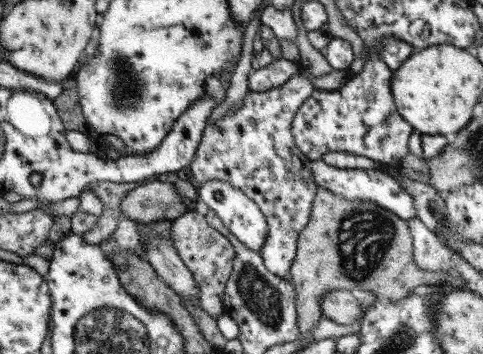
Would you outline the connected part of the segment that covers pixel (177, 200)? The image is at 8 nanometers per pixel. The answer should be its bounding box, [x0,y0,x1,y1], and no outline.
[120,178,195,223]

